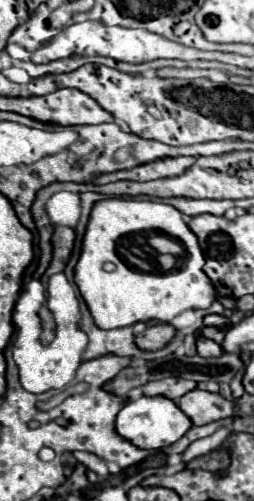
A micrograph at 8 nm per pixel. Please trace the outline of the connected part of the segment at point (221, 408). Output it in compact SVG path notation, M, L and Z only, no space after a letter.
M195 389L183 395L183 399L179 399L177 403L179 403L179 409L195 425L207 425L207 423L235 415L233 401L225 399L221 393L209 393L209 391Z

